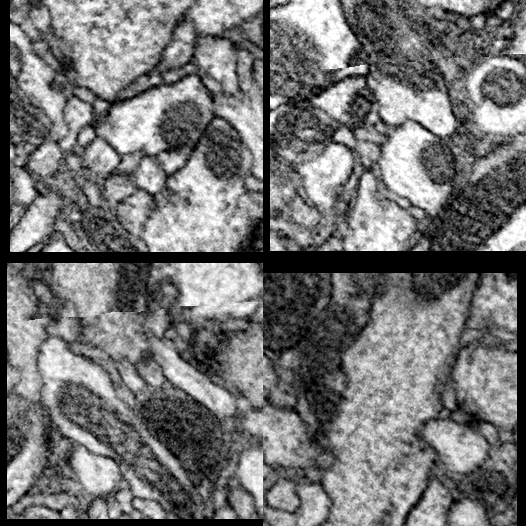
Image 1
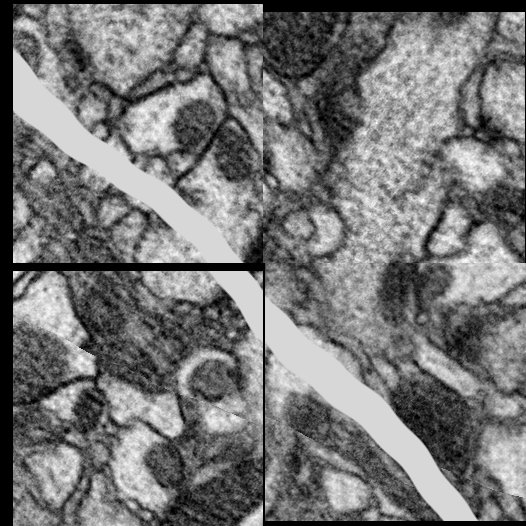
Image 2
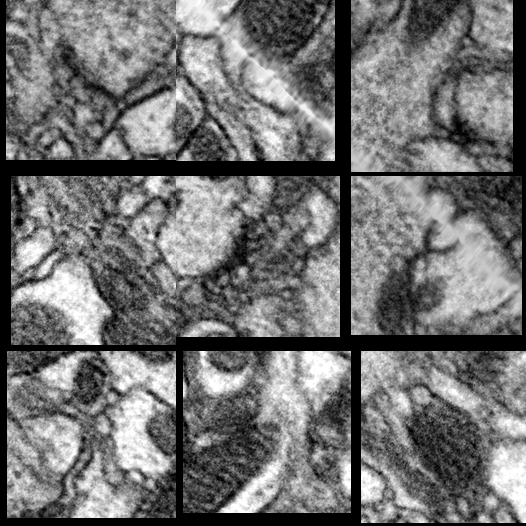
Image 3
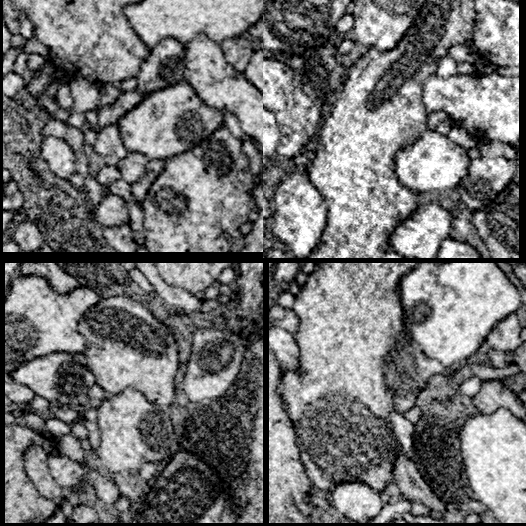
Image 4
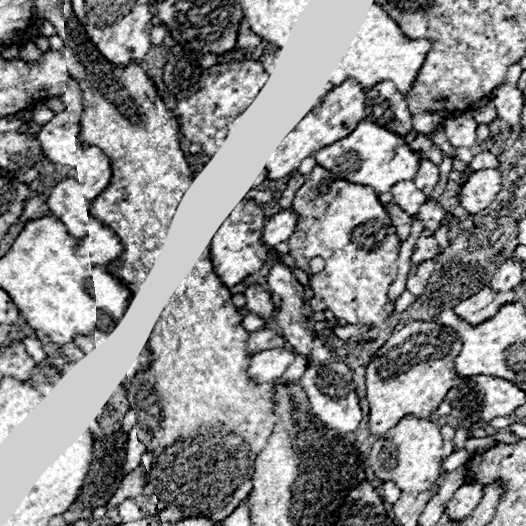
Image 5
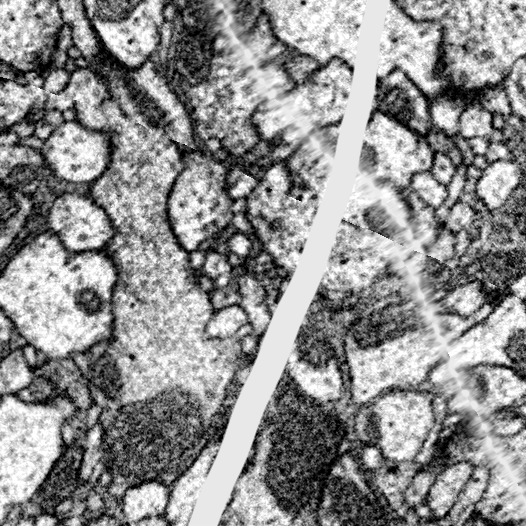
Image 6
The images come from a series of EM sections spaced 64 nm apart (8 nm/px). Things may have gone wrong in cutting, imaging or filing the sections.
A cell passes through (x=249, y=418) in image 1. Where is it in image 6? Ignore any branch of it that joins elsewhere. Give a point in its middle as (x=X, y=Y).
(x=11, y=374)

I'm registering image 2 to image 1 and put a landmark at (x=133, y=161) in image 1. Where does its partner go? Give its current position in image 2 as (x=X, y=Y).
(x=146, y=161)

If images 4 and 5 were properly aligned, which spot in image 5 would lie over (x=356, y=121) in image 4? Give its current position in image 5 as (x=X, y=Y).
(x=144, y=127)

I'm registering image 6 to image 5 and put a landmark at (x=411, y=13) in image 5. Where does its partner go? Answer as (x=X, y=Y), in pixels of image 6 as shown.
(x=416, y=0)

